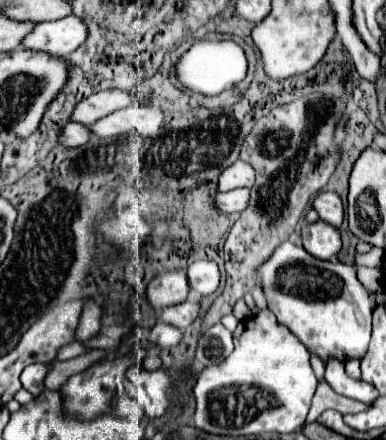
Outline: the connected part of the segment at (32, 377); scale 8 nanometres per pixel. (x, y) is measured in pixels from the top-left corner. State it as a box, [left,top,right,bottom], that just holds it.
[20,364,48,396]

